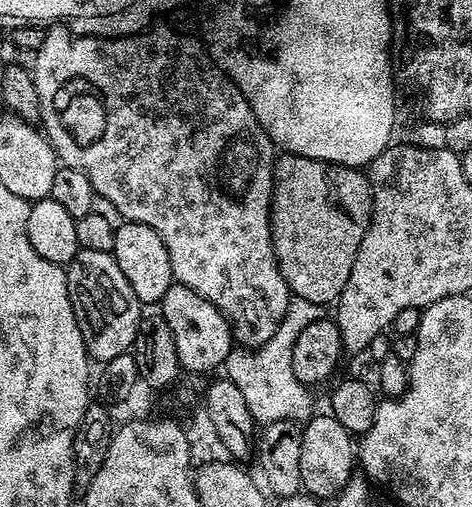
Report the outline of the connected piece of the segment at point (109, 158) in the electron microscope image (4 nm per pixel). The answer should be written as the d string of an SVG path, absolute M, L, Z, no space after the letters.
M62 25L51 26L36 50L37 63L31 70L34 87L38 93L38 121L44 136L56 153L59 164L66 169L82 171L82 175L90 179L96 196L110 199L110 203L114 203L124 221L142 223L158 231L170 255L170 267L175 284L190 287L190 291L214 303L214 307L220 309L220 314L231 325L232 336L237 346L248 351L258 349L267 343L274 331L278 331L290 304L288 284L282 279L282 271L278 267L272 246L272 186L276 179L278 149L273 145L270 135L266 135L262 123L258 123L242 91L220 70L211 52L205 46L203 49L195 41L195 36L177 33L171 27L155 29L130 37L75 37L71 28Z

